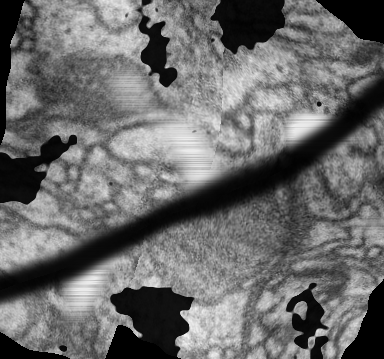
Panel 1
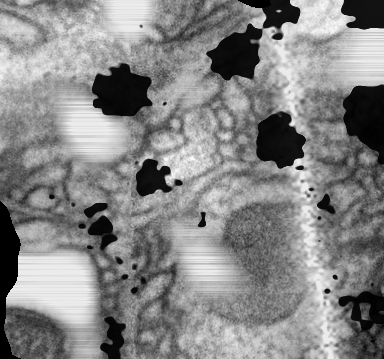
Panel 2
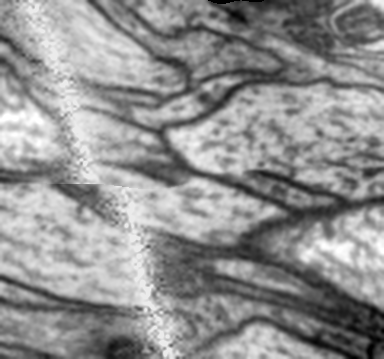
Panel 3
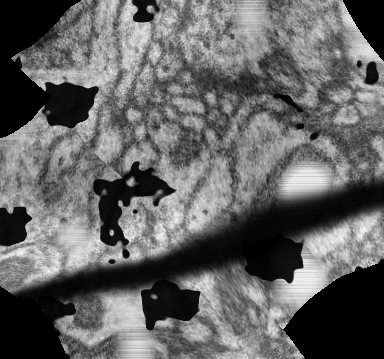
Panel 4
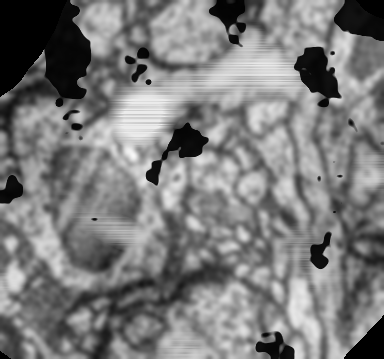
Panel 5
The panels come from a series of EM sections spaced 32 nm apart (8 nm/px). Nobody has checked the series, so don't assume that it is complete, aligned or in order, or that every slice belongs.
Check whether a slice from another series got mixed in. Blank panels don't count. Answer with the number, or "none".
3

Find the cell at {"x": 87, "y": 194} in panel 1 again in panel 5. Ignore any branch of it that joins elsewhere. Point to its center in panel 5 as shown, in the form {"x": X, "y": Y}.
{"x": 260, "y": 113}

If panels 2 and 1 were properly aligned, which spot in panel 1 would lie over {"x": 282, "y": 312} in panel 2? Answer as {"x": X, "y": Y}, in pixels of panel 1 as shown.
{"x": 206, "y": 298}

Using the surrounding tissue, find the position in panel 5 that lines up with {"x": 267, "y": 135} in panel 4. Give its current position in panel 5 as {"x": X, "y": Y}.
{"x": 148, "y": 249}

